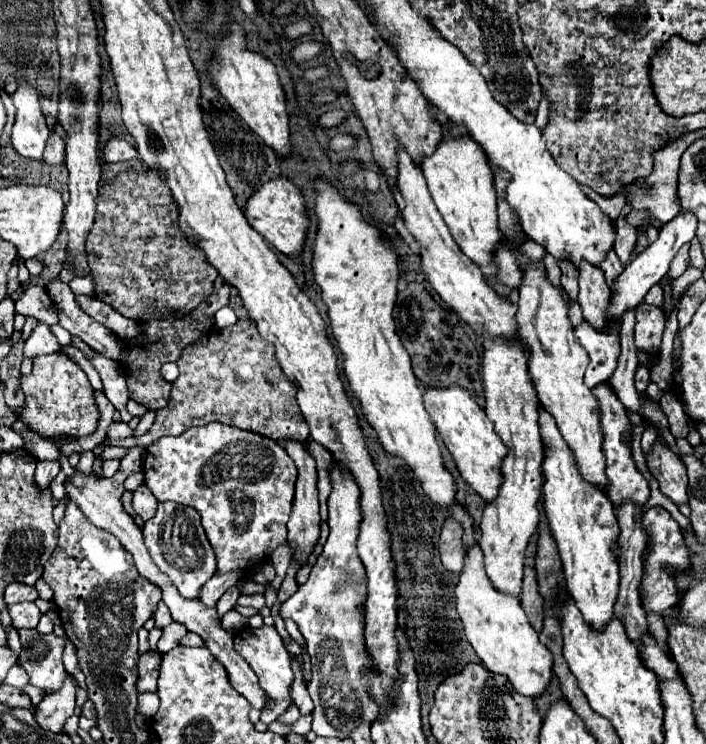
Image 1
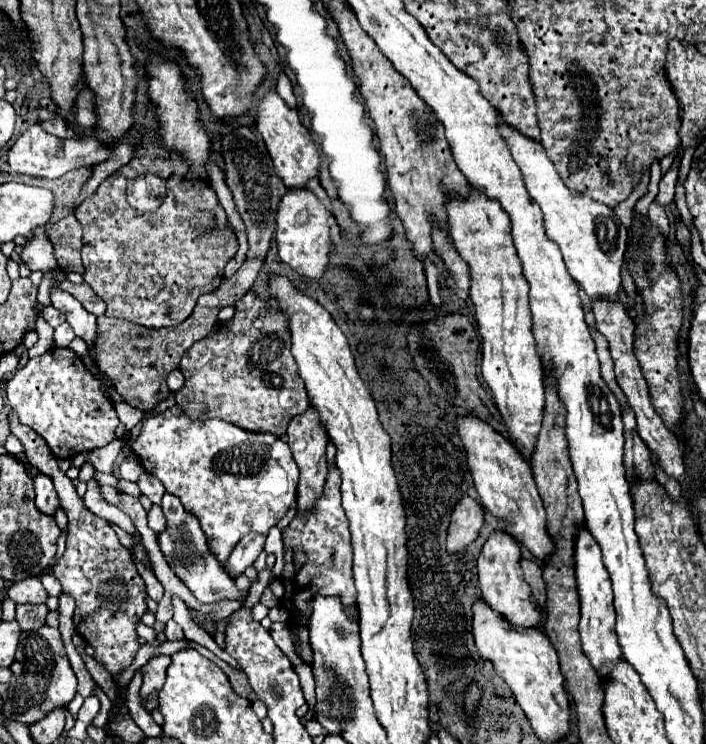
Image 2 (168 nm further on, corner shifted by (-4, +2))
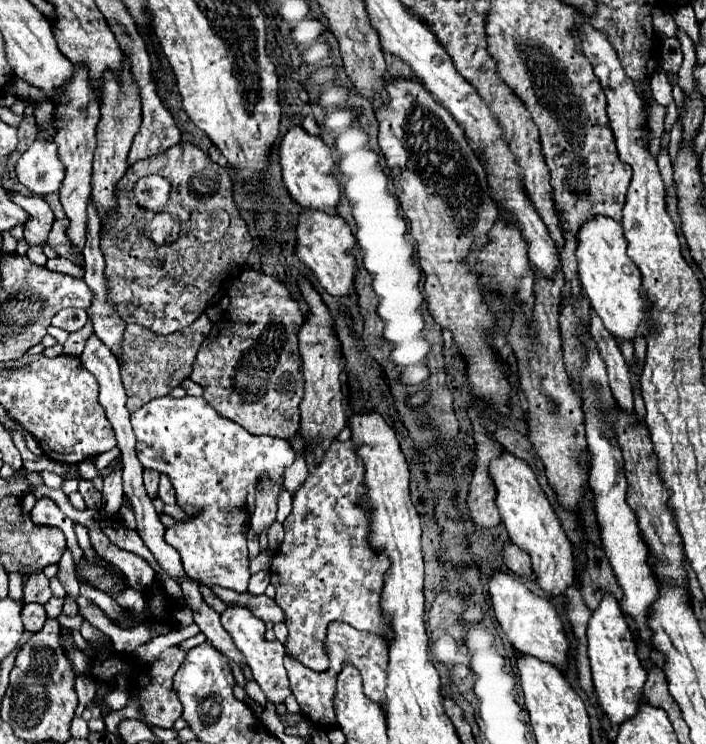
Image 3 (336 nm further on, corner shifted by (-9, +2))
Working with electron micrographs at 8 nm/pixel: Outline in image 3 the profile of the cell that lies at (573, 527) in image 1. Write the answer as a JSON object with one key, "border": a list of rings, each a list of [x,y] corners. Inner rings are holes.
{"border":[[[605,595],[599,609],[593,611],[589,619],[587,639],[589,639],[593,687],[597,693],[599,707],[603,709],[603,715],[609,719],[611,725],[621,725],[625,723],[625,719],[631,719],[637,715],[637,709],[643,701],[643,685],[645,685],[647,671],[641,667],[637,659],[633,635],[625,623],[625,617],[617,601],[611,595]]]}

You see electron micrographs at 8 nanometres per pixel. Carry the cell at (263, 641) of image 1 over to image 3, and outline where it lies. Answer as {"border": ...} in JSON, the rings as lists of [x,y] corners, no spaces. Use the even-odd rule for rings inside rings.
{"border":[[[227,605],[227,609],[221,613],[221,625],[225,625],[225,631],[233,637],[237,649],[245,655],[247,665],[251,667],[253,679],[259,683],[265,697],[271,703],[285,701],[291,695],[291,689],[289,689],[289,679],[287,679],[287,673],[283,667],[283,657],[285,657],[283,643],[279,643],[277,639],[267,641],[265,639],[265,623],[261,619],[253,617],[253,613],[249,609],[241,609],[241,605]]]}

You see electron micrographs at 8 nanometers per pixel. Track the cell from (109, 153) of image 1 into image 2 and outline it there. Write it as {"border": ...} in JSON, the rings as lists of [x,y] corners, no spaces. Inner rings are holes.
{"border":[[[34,123],[14,141],[12,149],[8,151],[8,163],[18,173],[44,177],[44,179],[56,179],[56,177],[62,177],[64,173],[72,171],[74,167],[98,165],[98,163],[106,161],[110,155],[112,155],[112,147],[102,143],[96,137],[82,137],[82,139],[78,139],[78,137],[70,135],[66,139],[58,139],[58,137],[46,133],[42,123]]]}

